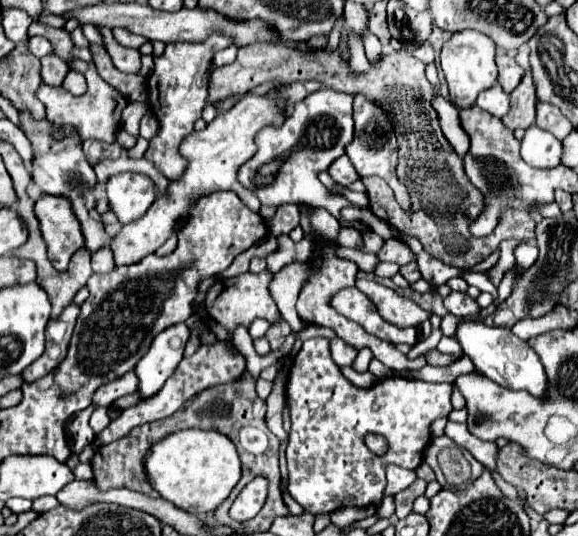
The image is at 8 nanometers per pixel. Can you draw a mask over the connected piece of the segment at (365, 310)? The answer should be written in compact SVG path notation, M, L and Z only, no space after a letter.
M356 287L340 291L332 299L332 307L340 315L344 315L346 319L360 323L370 335L376 335L376 337L380 337L380 339L384 339L388 343L394 343L394 345L396 343L406 343L406 345L416 345L418 343L418 331L414 327L400 329L396 325L386 323L378 315L372 301L362 291L358 291Z

